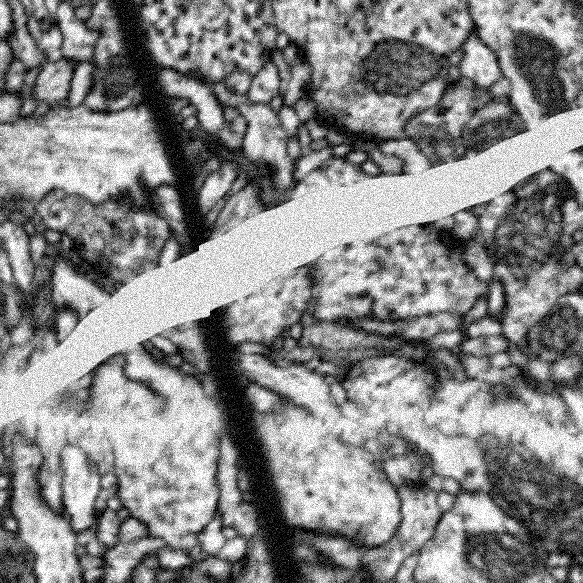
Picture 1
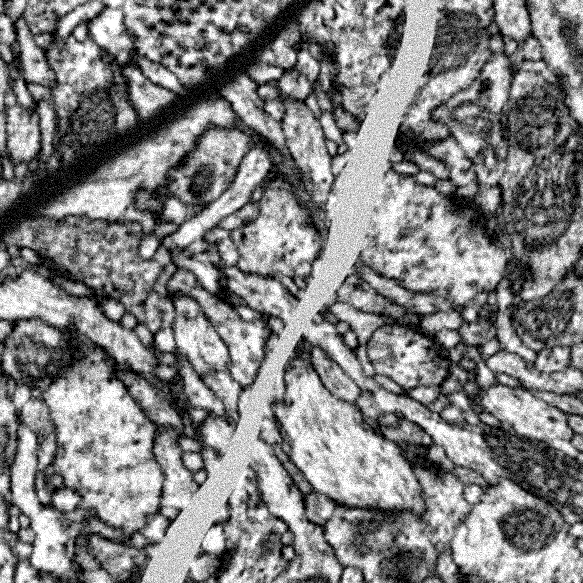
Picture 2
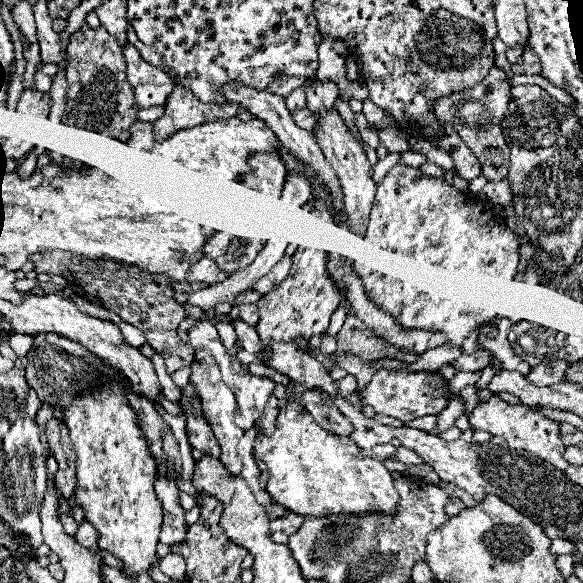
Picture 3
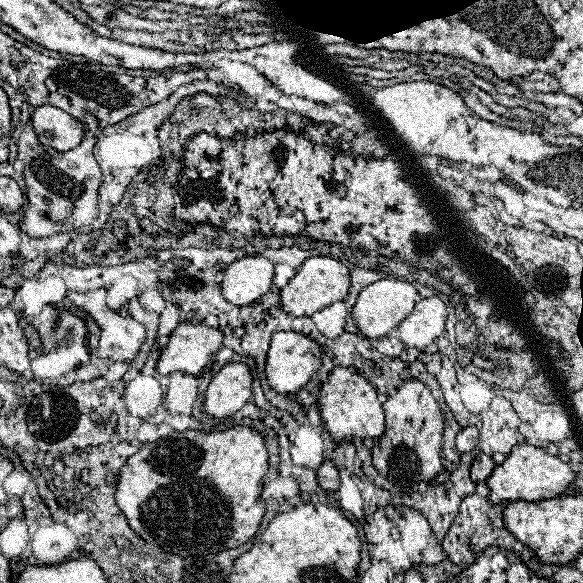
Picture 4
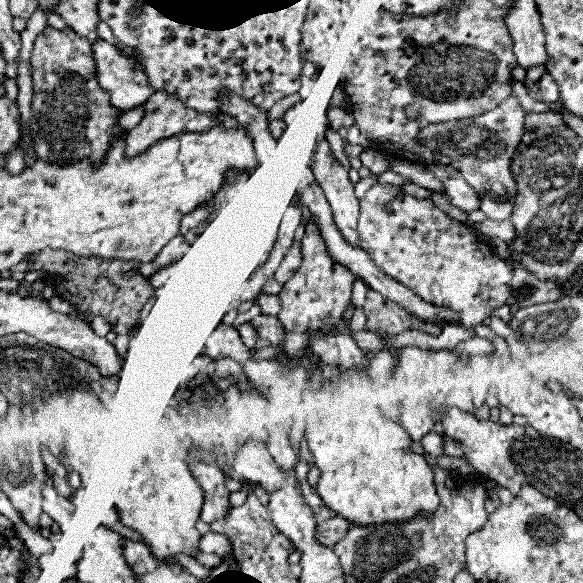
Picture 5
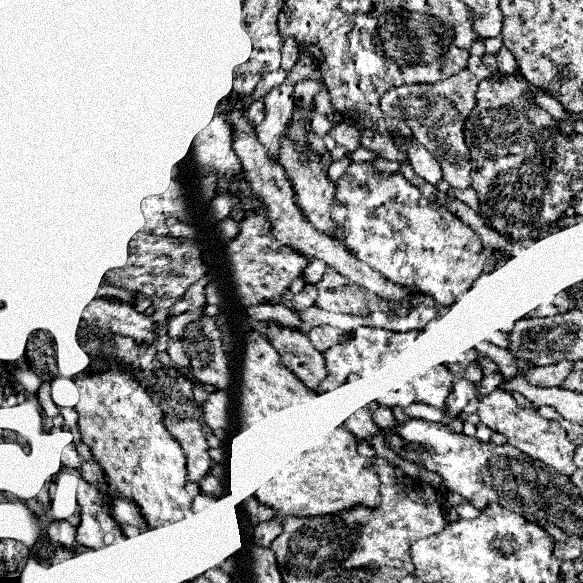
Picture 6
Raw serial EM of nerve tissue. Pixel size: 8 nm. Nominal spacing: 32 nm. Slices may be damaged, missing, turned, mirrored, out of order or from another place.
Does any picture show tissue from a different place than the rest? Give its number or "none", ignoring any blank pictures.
4

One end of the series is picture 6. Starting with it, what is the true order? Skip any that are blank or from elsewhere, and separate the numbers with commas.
6, 5, 3, 2, 1

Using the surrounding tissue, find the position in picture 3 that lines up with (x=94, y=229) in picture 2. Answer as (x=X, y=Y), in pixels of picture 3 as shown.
(x=129, y=269)

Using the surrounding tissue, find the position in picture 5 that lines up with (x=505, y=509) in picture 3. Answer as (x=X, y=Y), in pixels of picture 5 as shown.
(x=538, y=496)

